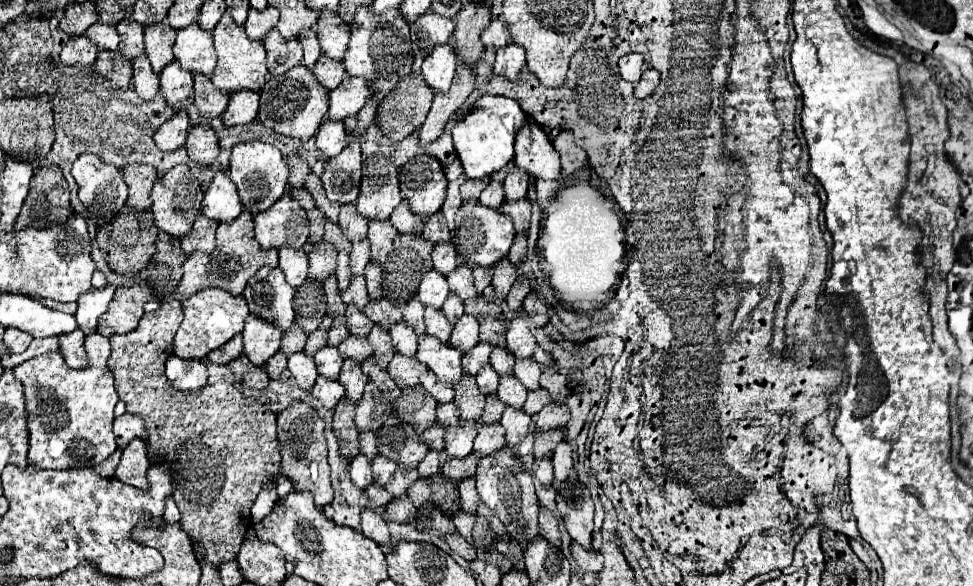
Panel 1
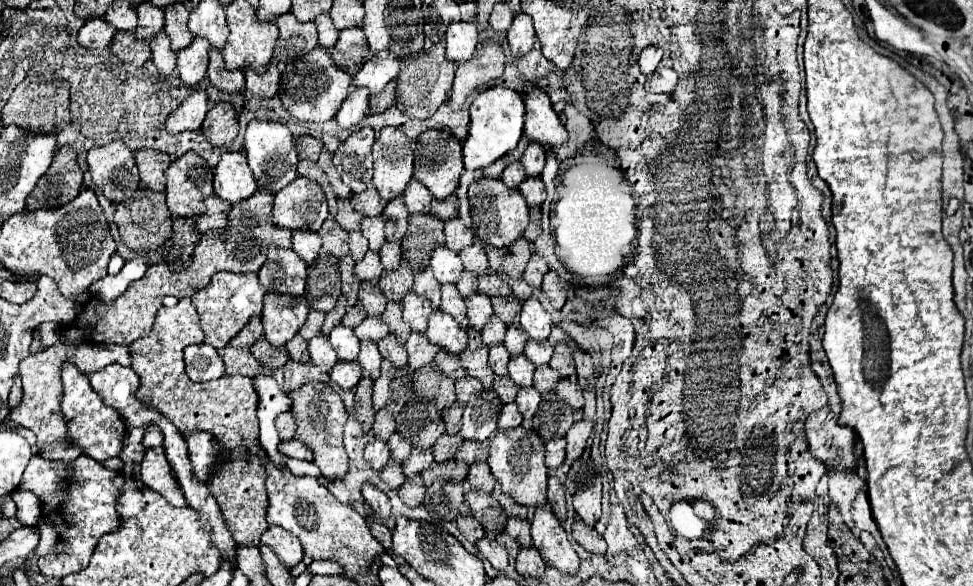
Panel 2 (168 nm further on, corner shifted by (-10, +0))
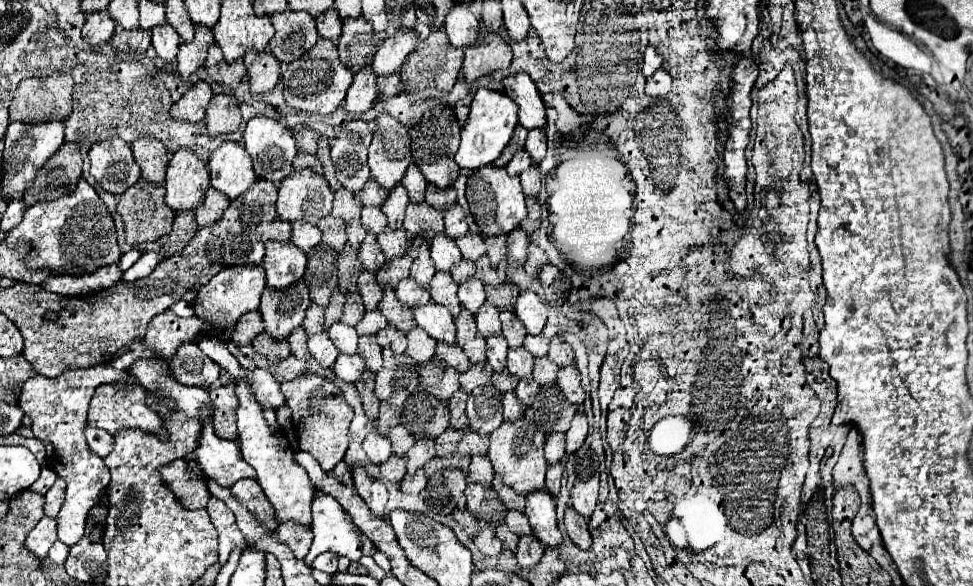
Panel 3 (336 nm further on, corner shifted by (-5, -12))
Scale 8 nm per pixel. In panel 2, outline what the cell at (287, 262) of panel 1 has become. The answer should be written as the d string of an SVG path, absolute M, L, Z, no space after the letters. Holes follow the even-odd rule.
M309 230L293 232L293 250L299 252L299 258L305 264L315 262L315 258L319 256L319 248L321 248L321 240L319 240L317 232L309 232Z

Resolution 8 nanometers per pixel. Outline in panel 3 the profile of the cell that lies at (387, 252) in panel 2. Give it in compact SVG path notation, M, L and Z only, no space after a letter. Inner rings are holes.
M384 228L382 234L378 234L378 244L386 254L386 260L392 256L402 256L408 248L408 236L404 228L392 230L392 228Z

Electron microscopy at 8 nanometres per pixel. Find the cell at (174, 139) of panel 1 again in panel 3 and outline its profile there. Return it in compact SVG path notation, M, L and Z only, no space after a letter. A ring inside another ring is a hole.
M198 80L172 106L170 116L178 118L178 120L188 120L188 122L200 122L206 116L206 108L210 104L210 98L212 98L210 84L204 80Z

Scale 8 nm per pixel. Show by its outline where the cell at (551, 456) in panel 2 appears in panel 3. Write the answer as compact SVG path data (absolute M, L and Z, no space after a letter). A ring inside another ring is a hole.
M554 432L546 438L546 446L544 446L544 452L546 452L546 460L548 464L554 464L558 462L564 452L566 452L566 434L562 432Z

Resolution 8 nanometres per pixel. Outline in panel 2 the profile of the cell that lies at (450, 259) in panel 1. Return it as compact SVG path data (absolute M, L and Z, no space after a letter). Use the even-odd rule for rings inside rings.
M459 218L445 222L445 236L447 236L445 246L451 248L451 252L455 254L459 254L463 248L473 244L473 230L467 228Z

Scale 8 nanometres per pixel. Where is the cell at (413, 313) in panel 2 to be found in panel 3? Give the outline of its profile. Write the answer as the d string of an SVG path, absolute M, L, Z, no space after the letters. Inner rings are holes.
M402 278L400 284L396 286L396 296L402 304L414 308L418 304L426 304L430 300L430 292L426 288L422 288L416 280L412 278Z

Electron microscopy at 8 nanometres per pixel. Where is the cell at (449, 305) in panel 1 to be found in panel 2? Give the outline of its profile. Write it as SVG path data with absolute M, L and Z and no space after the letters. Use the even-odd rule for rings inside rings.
M465 270L465 272L461 274L459 282L457 282L457 290L459 290L459 294L461 294L463 298L471 296L471 292L477 292L477 274Z

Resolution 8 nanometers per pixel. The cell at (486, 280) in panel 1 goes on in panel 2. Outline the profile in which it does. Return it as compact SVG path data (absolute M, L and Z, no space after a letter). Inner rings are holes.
M487 246L485 250L487 250L487 258L489 258L489 270L499 272L499 270L501 270L501 260L503 260L505 248L493 248L493 246Z

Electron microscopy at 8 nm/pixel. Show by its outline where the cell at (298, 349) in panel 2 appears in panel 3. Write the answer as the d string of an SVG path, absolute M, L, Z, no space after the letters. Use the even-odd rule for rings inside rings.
M302 326L294 328L294 332L288 336L288 344L290 344L290 352L296 356L296 358L302 358L302 360L308 360L310 358L310 352L306 348L306 332Z

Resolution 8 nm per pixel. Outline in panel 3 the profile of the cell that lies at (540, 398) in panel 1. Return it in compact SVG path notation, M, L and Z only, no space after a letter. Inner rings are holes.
M544 356L544 360L536 360L536 364L534 364L534 378L538 384L550 384L556 380L558 370L560 370L560 366L550 362L548 356Z

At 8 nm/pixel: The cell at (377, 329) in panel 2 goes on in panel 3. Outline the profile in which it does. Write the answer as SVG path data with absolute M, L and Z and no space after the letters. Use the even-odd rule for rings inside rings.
M376 308L376 310L366 310L364 318L358 322L356 326L356 332L358 334L376 334L380 328L384 328L388 322L386 318L382 316L382 312Z

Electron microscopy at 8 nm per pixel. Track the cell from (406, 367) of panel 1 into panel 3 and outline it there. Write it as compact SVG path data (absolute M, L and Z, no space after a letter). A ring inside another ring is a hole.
M418 326L410 328L406 352L416 362L428 362L434 356L434 348L436 348L436 340L432 336L426 336L426 332L422 332L422 328L418 328Z

